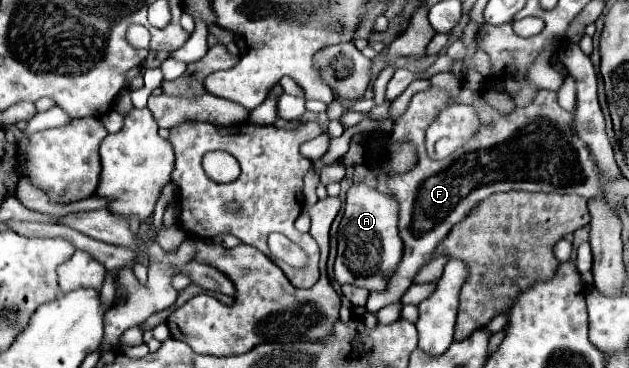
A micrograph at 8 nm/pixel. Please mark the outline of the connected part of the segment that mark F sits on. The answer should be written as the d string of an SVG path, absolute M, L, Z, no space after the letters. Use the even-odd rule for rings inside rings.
M430 86L426 92L414 94L406 112L394 120L392 140L404 142L406 138L418 148L418 164L410 172L388 176L388 188L400 204L400 234L406 250L398 270L388 282L388 290L370 292L366 310L378 312L388 304L400 302L402 294L412 286L412 278L424 264L430 262L438 244L444 236L448 236L452 226L462 222L462 218L466 218L490 194L524 190L596 198L606 190L606 180L594 166L586 144L572 134L572 114L560 108L556 92L540 90L530 106L516 108L512 114L496 112L483 99L483 95L476 98L476 94L465 94L465 91L463 94L463 87L454 99L458 104L474 104L482 126L462 150L444 160L432 160L424 152L424 132L448 102L448 94L444 90Z

